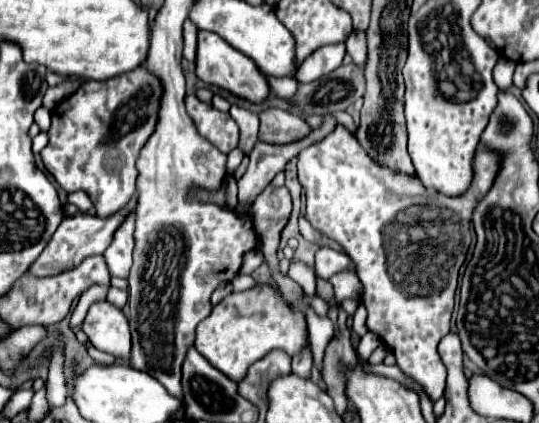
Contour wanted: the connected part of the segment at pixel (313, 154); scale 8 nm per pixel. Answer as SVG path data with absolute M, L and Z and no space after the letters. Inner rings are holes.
M337 124L335 130L325 138L307 146L299 154L297 162L299 182L307 194L305 218L313 228L325 232L329 238L341 244L345 254L355 260L359 266L357 276L363 282L363 304L369 312L367 328L393 350L397 366L417 380L431 400L437 400L445 390L447 368L437 354L437 344L450 332L459 268L465 262L465 254L471 244L471 210L475 208L475 202L491 188L491 182L499 170L499 154L489 152L483 146L479 146L477 152L471 188L459 198L443 198L441 194L435 194L435 190L423 190L417 178L403 178L403 174L383 170L383 166L367 156L357 138L343 124ZM389 224L391 232L383 232Z

